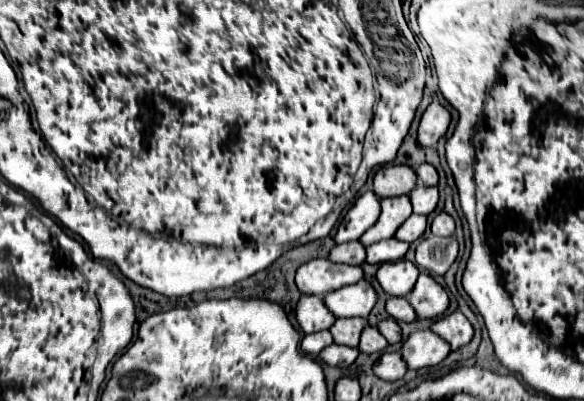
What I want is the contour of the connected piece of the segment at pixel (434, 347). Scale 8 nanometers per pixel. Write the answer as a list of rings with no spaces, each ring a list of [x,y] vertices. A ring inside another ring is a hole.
[[[429,330],[411,332],[401,346],[401,358],[411,370],[417,370],[423,366],[435,366],[441,360],[445,360],[449,352],[451,352],[449,344],[443,338],[437,338],[437,334]]]

